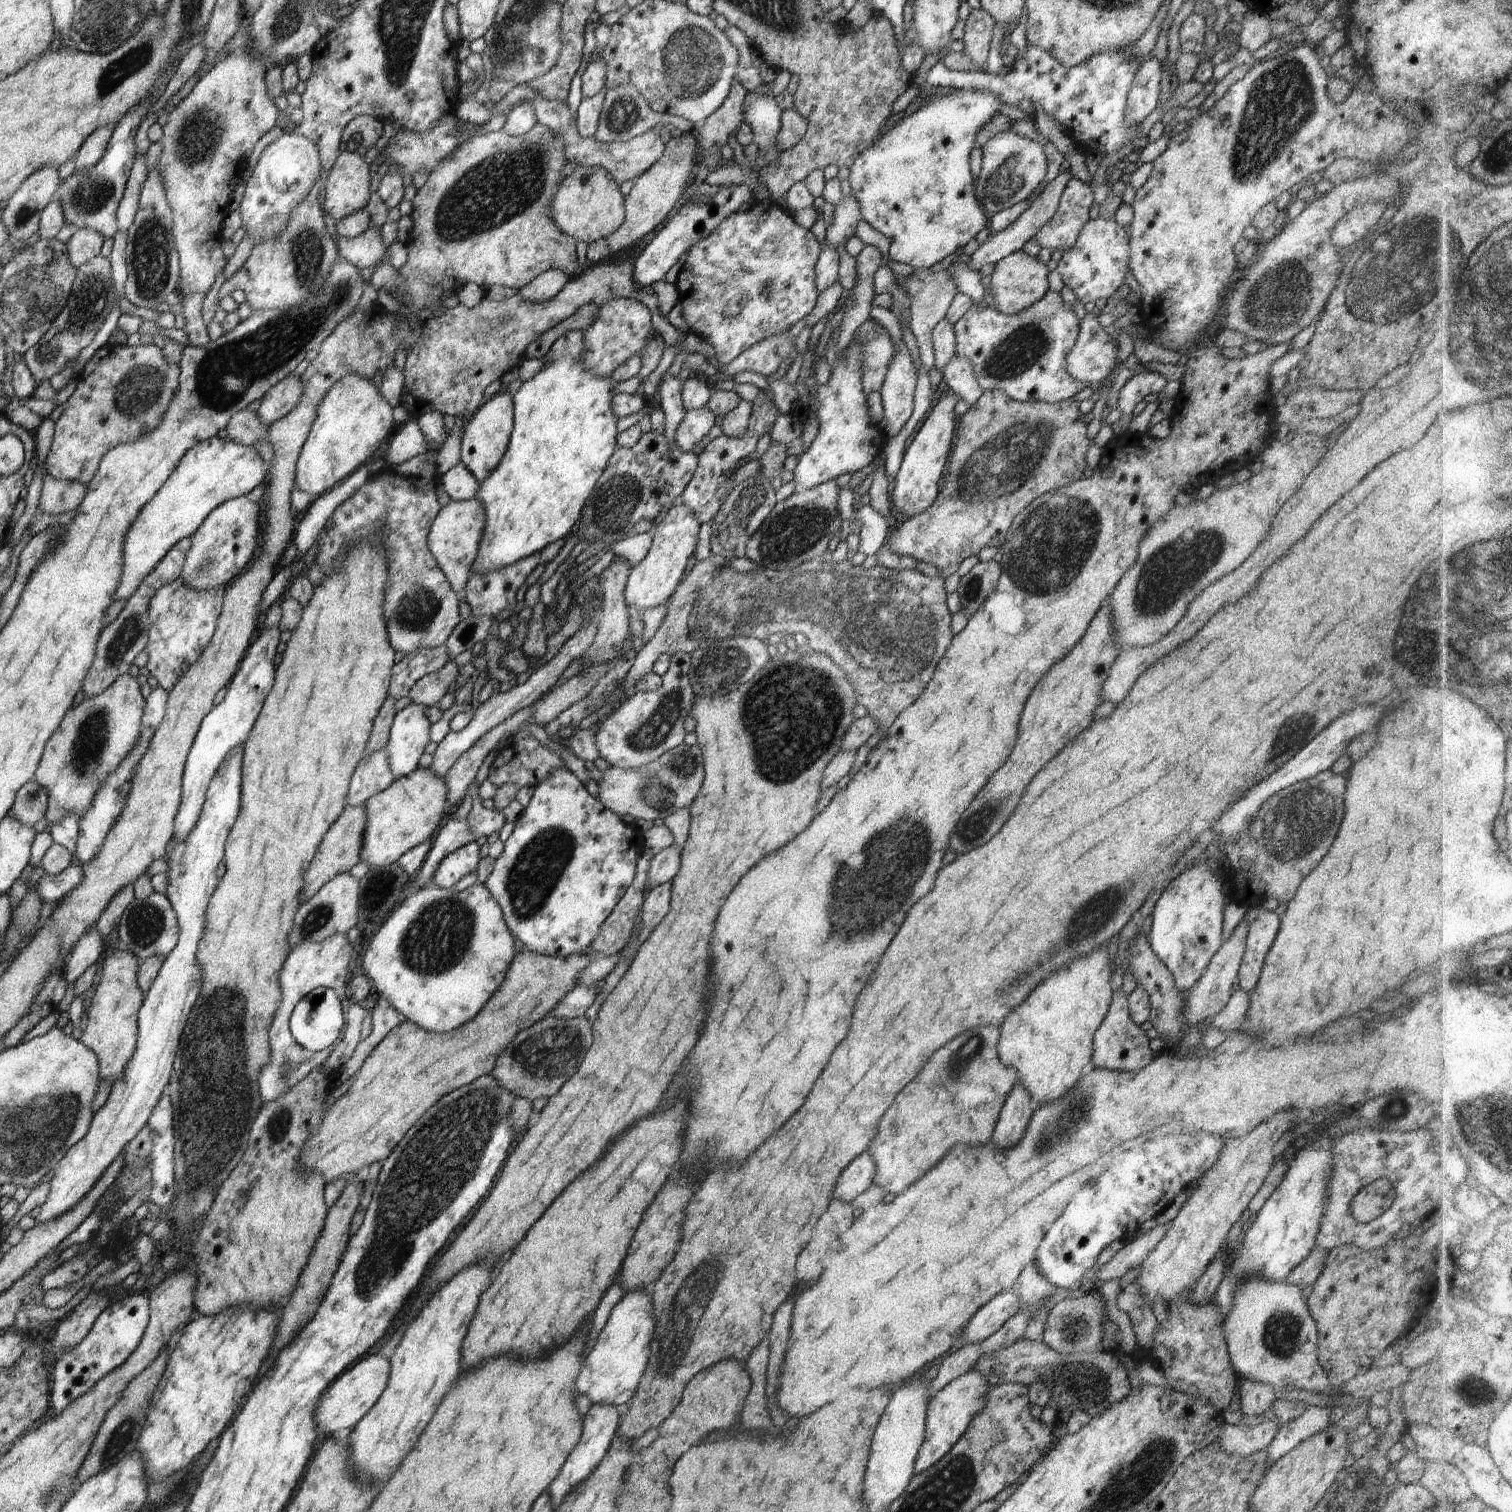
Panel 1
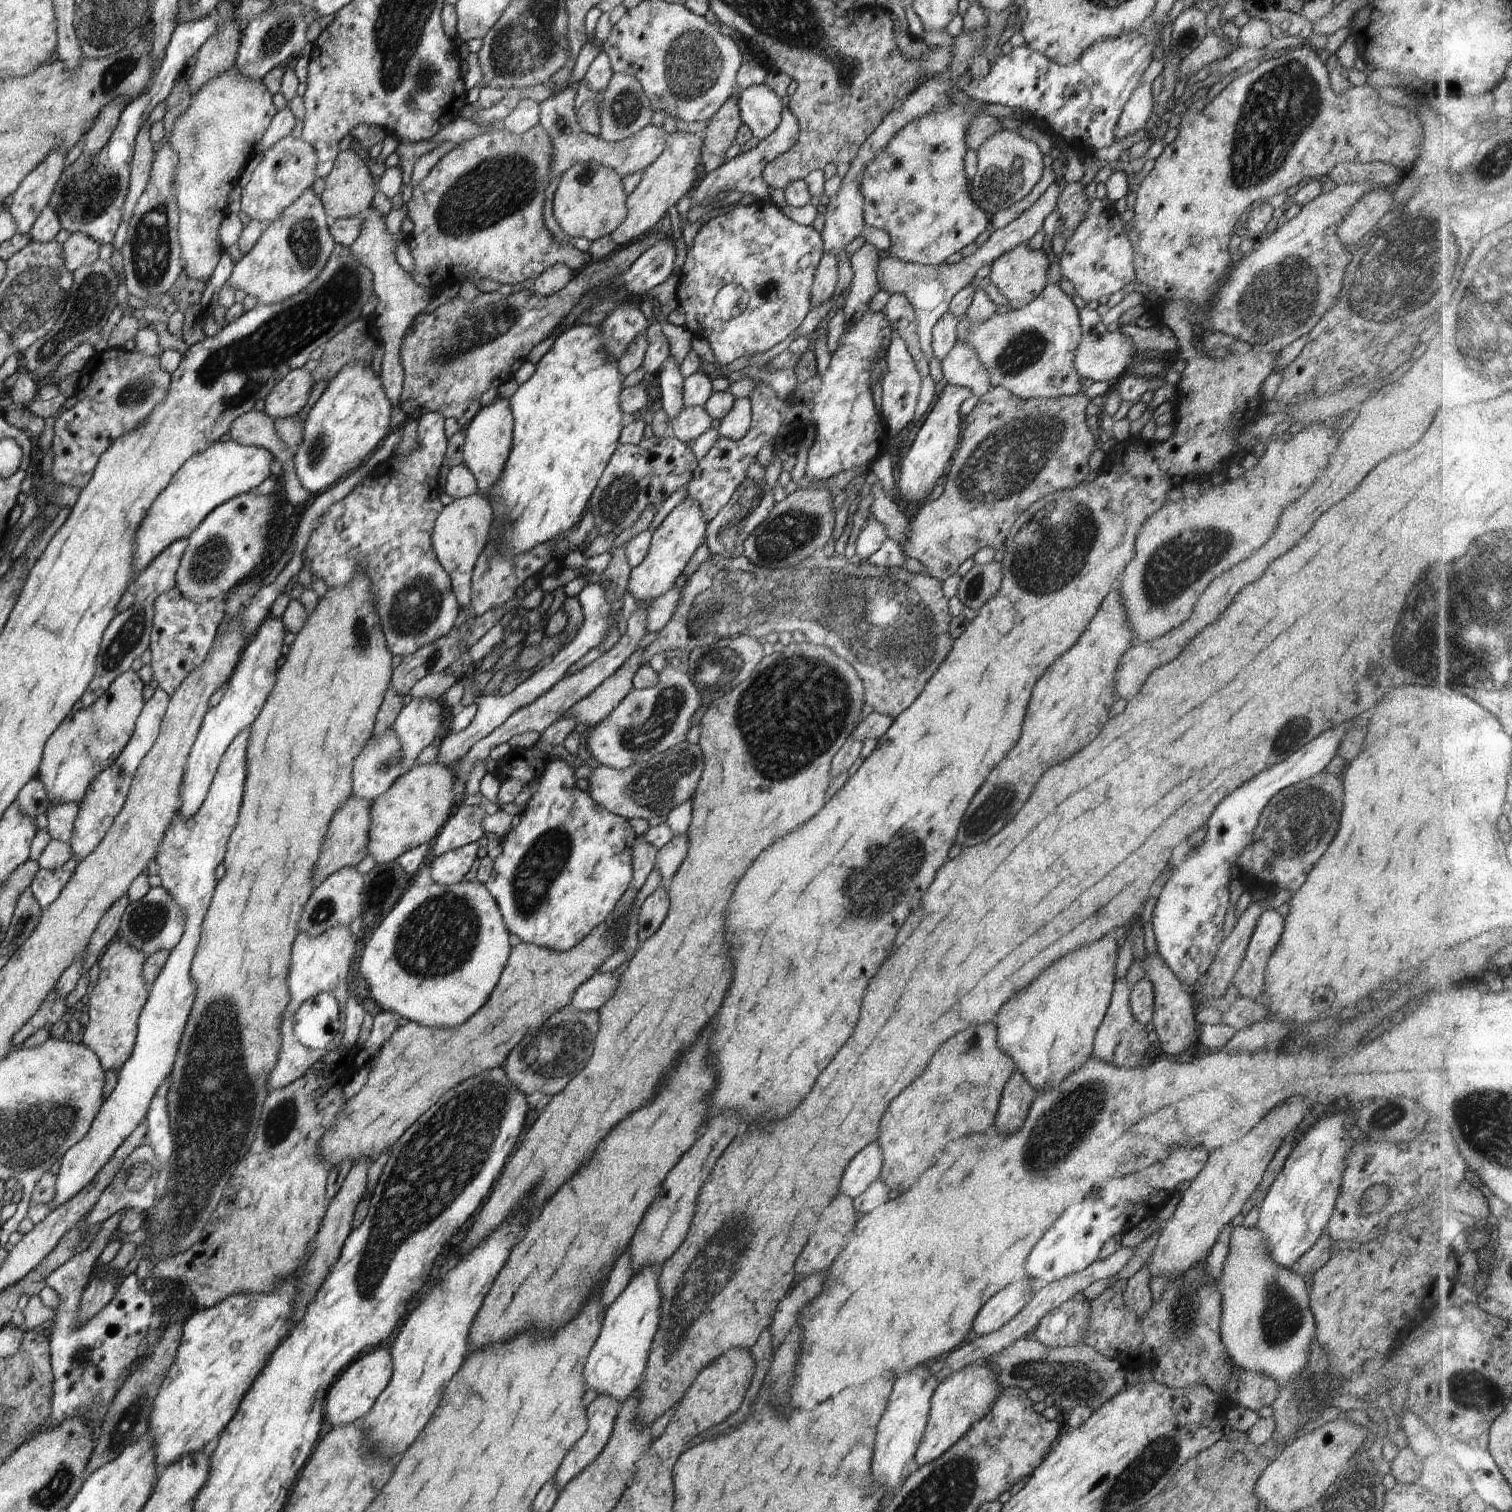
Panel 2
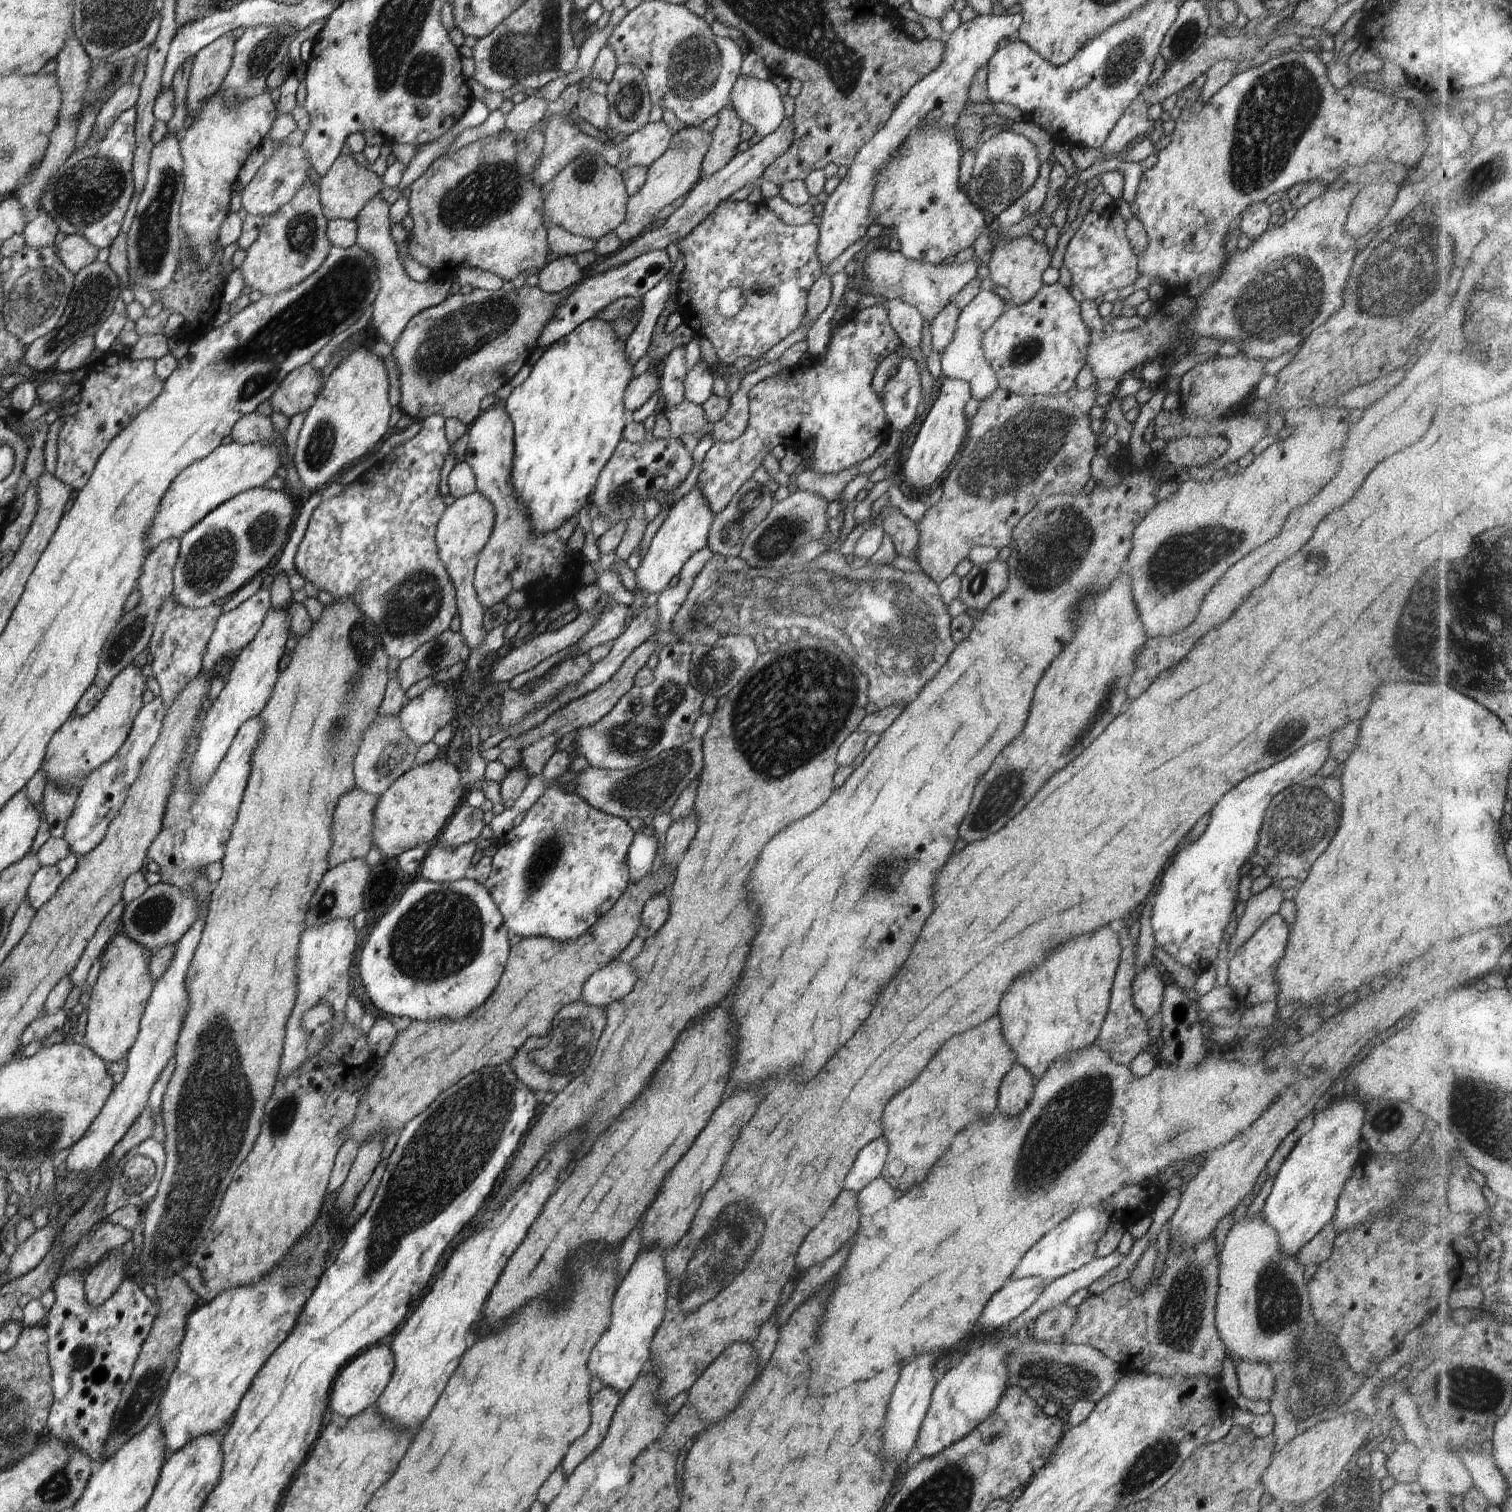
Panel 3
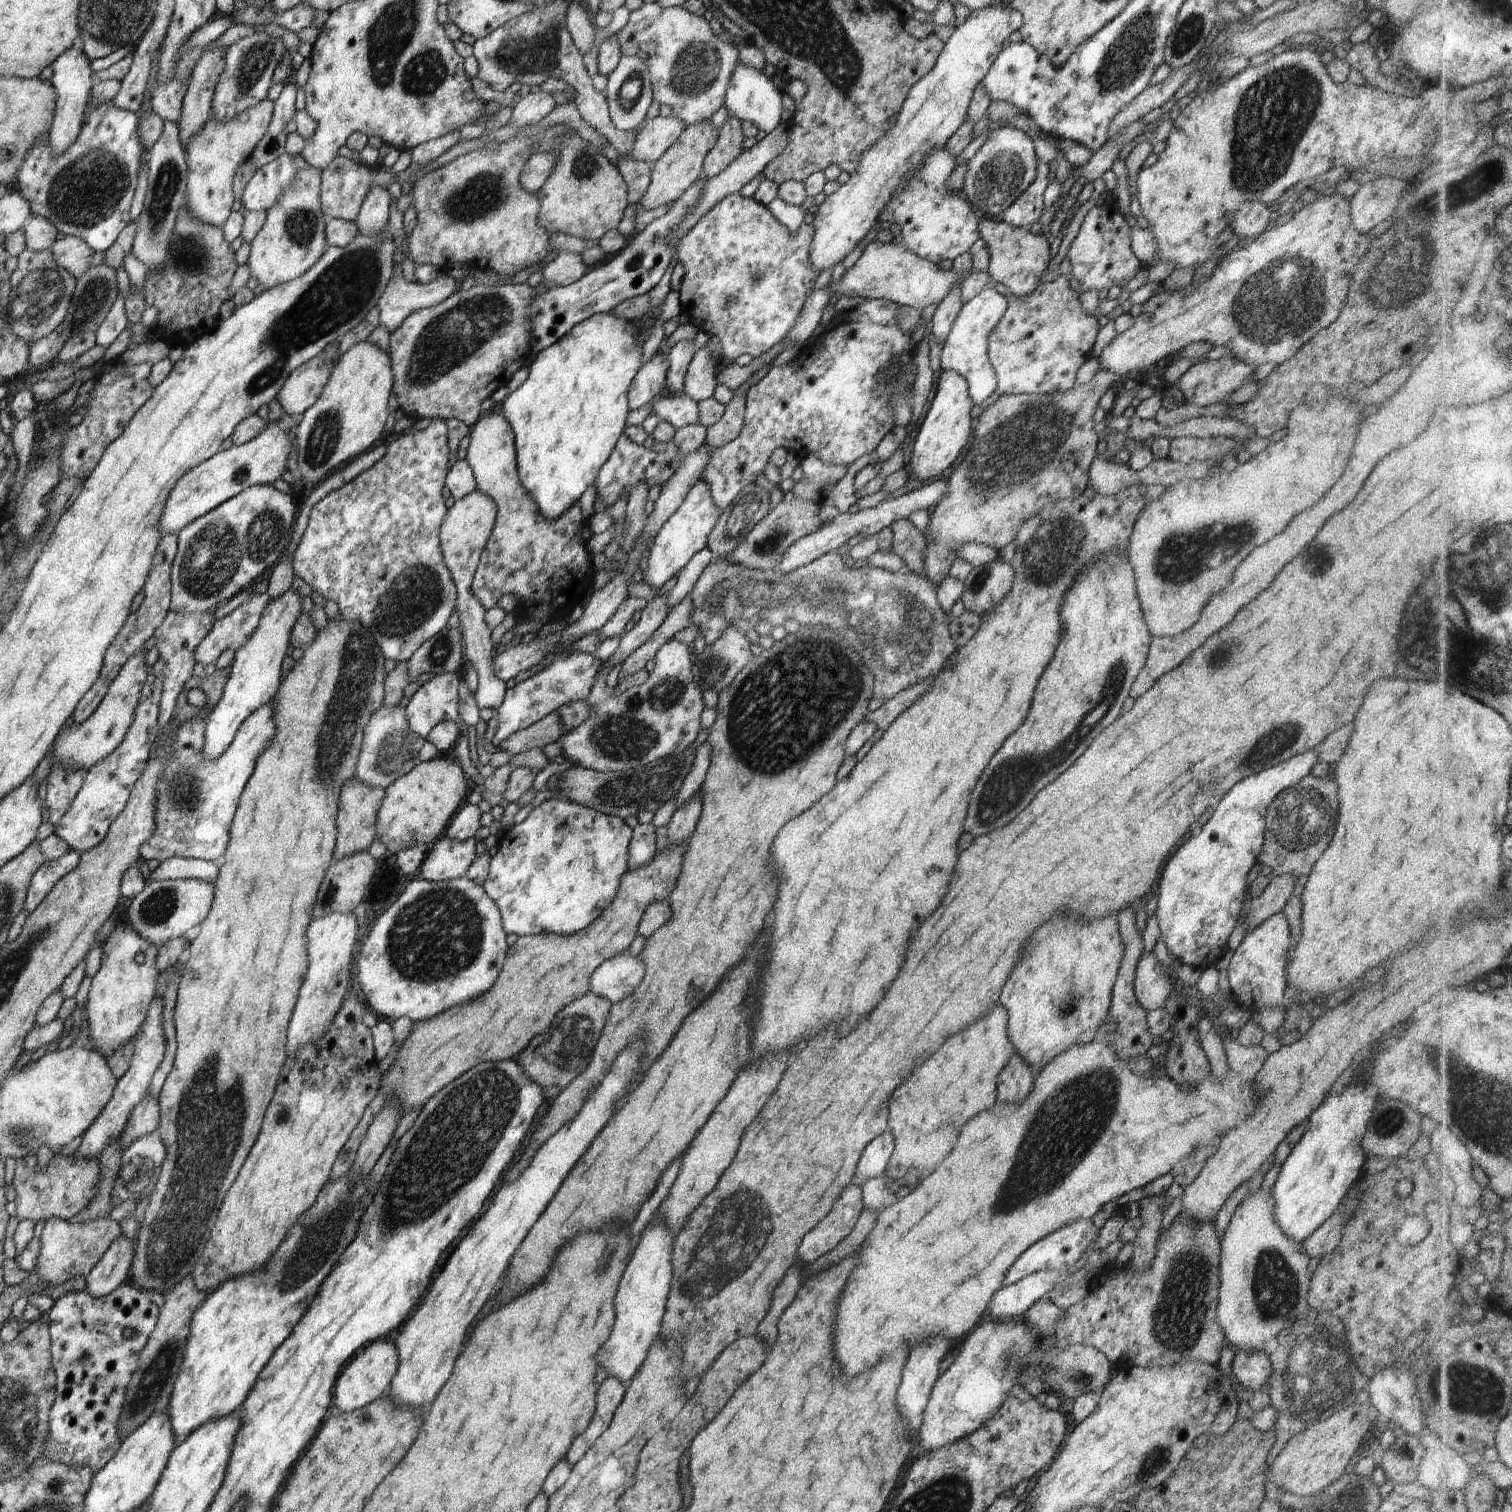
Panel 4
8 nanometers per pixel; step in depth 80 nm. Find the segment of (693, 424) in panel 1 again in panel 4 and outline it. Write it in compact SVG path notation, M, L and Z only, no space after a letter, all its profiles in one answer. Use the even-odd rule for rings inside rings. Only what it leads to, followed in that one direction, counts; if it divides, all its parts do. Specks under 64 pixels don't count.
M686 394L682 396L664 396L656 399L652 404L650 415L658 416L660 420L668 422L675 431L678 429L698 424L698 403Z

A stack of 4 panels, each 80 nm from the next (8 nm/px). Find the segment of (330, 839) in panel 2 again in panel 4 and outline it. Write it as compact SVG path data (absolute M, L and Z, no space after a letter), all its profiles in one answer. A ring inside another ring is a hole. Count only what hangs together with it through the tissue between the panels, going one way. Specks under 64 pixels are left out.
M356 776L344 784L335 821L338 835L333 851L334 863L340 862L342 858L346 858L350 854L358 854L358 852L369 850L374 837L376 837L376 814L380 809L384 794L385 790L366 786Z

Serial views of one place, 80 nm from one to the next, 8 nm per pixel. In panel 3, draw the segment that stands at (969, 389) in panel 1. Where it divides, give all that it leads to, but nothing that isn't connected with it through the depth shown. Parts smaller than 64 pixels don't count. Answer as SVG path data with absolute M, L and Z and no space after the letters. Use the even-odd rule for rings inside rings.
M982 290L961 312L954 338L941 354L942 376L966 382L970 386L972 397L979 402L988 398L996 388L999 388L994 370L984 358L984 350L981 346L982 336L984 331L990 328L1002 314L1005 314L1006 309L1005 303L993 291Z

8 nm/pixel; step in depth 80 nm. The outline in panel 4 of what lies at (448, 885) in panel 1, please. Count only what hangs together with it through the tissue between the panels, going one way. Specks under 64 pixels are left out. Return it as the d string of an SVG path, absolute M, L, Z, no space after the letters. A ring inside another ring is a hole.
M443 834L432 844L420 866L419 879L447 881L464 876L476 858L477 840L474 837L457 841Z

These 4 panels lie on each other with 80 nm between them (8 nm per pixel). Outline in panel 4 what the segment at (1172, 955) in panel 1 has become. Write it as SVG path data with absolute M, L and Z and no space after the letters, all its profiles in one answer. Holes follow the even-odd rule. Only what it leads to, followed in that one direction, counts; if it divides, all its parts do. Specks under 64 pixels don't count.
M1314 750L1302 752L1238 782L1215 808L1201 832L1186 840L1166 862L1158 884L1156 916L1160 938L1182 965L1190 964L1203 971L1215 967L1228 950L1228 938L1247 906L1246 878L1262 850L1268 807L1283 790L1310 775L1318 760Z

